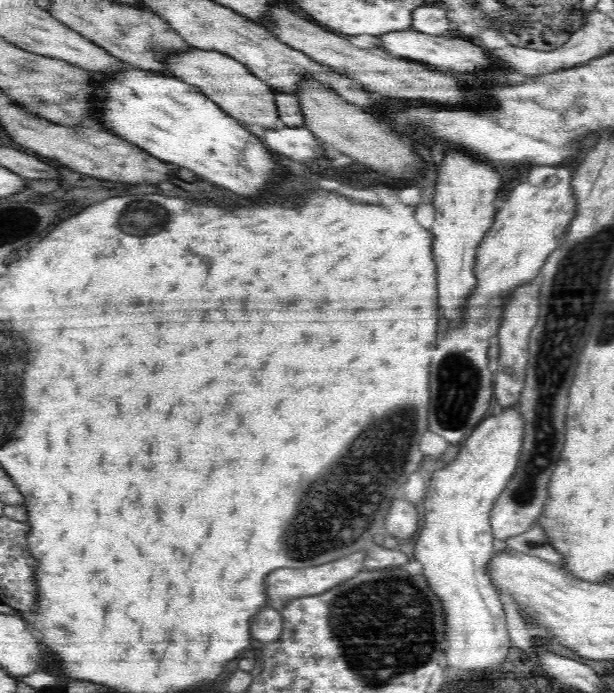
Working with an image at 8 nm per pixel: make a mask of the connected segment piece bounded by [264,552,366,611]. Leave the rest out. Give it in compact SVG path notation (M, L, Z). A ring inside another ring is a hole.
M358 552L358 554L350 554L346 558L340 558L336 562L330 562L330 564L303 569L282 568L282 570L274 570L272 574L268 574L268 578L264 582L266 584L266 604L279 611L294 598L322 594L362 572L364 570L364 558L366 558L366 553Z

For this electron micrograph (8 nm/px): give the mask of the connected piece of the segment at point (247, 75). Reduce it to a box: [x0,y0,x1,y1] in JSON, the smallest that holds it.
[164,48,282,131]

